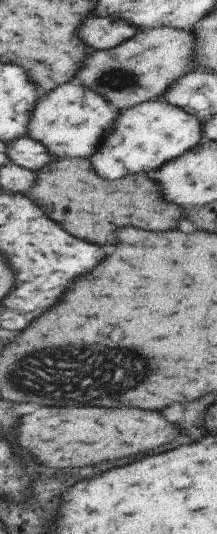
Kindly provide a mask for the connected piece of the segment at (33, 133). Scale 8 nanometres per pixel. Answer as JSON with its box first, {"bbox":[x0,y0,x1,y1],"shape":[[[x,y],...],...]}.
{"bbox":[26,83,117,159],"shape":[[[63,83],[37,98],[26,123],[26,135],[34,142],[40,143],[53,159],[88,159],[108,134],[117,114],[98,93],[81,84]]]}

